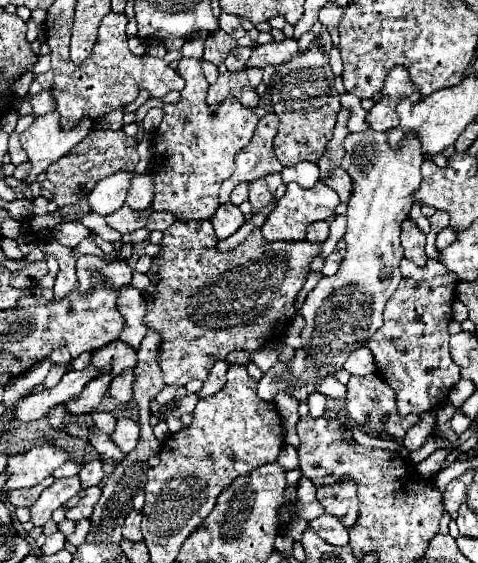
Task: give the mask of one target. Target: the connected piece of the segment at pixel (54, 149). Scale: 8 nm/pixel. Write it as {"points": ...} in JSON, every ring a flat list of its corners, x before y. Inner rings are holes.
{"points":[[50,111,42,117,36,117,34,123,20,135,20,143,24,151,28,153,28,161,32,163,32,171,28,181,32,183,40,173,46,171,48,165,58,161,62,155,66,155,76,143,80,143,90,131,92,121,86,117,76,127,64,131,58,125,60,115,56,111]]}

